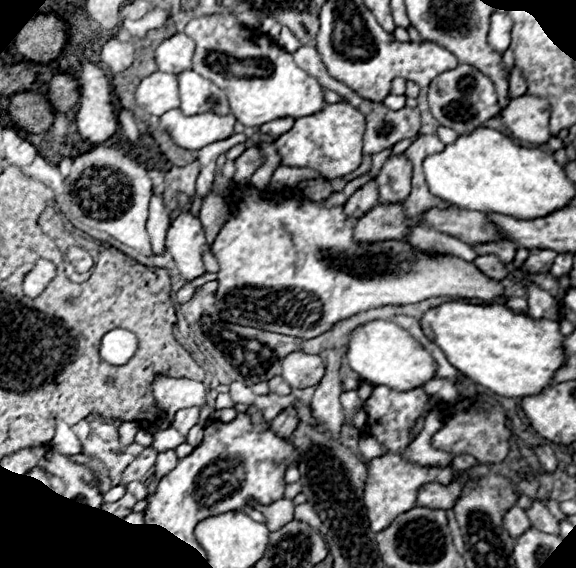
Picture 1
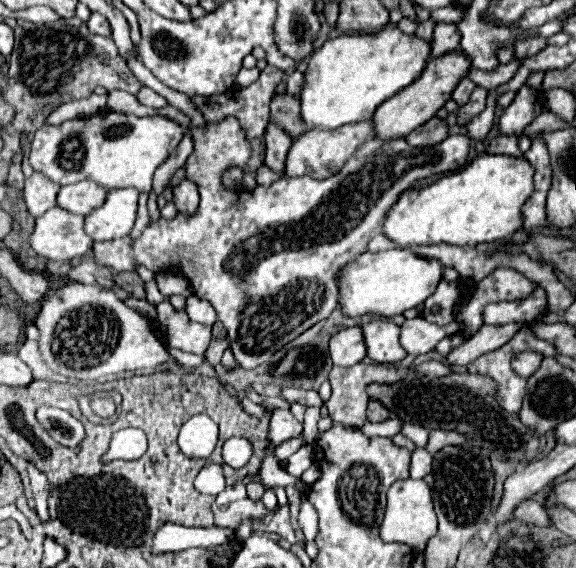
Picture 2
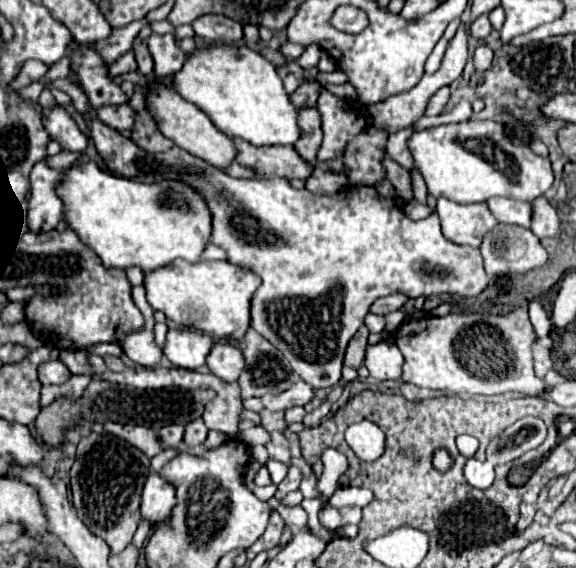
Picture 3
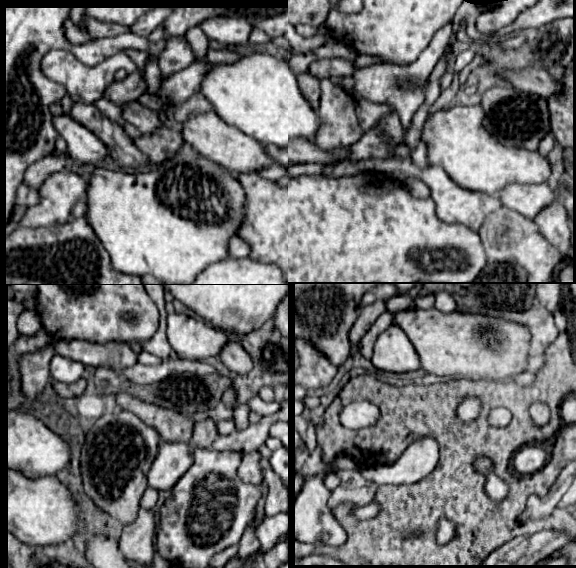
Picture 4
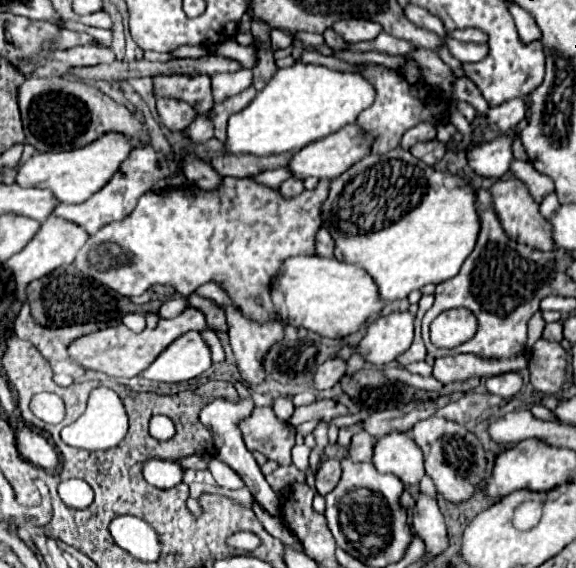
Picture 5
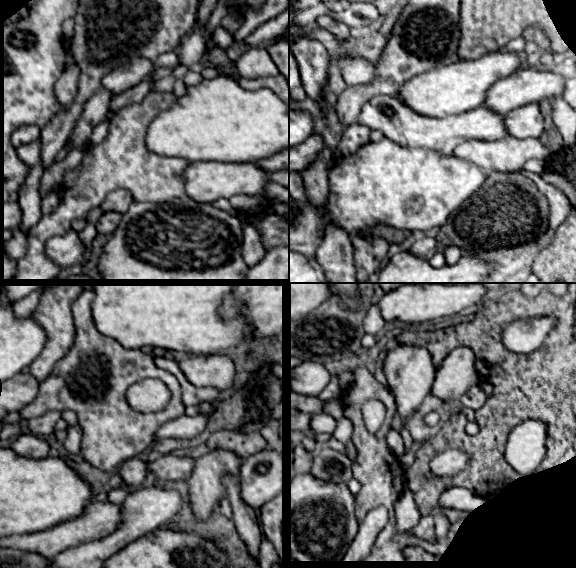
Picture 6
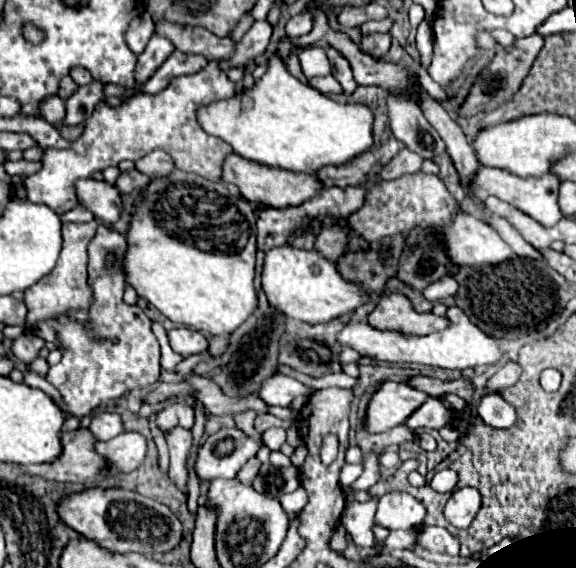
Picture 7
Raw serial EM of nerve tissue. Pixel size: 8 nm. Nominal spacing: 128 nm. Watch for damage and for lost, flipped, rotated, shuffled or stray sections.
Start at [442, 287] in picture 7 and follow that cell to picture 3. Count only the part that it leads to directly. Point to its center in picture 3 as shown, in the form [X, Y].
[375, 323]

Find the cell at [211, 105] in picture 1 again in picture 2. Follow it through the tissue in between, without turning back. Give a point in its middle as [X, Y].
[80, 199]

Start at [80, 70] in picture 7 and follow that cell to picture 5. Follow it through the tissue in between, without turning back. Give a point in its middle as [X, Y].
[472, 35]

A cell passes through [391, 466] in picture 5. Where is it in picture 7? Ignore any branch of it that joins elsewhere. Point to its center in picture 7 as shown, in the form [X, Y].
[225, 453]

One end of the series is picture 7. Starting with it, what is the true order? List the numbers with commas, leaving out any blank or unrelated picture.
7, 6, 5, 4, 3, 2, 1

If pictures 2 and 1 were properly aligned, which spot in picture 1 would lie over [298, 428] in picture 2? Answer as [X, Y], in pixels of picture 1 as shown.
[206, 401]

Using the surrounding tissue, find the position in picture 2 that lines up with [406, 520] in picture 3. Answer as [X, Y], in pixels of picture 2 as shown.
[161, 508]

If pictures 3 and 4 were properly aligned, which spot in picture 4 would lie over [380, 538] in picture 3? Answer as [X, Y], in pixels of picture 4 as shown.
[386, 523]

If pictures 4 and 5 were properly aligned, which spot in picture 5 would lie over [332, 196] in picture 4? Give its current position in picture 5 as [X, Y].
[240, 201]

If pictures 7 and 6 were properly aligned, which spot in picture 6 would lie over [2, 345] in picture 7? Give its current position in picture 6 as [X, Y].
[25, 427]

